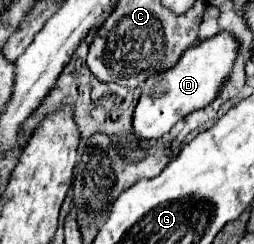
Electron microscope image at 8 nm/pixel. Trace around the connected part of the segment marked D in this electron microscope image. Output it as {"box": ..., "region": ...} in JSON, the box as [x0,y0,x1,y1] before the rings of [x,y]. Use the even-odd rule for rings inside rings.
{"box":[132,32,236,142],"region":[[[220,32],[214,38],[192,46],[188,52],[180,56],[180,60],[172,68],[152,74],[142,84],[142,94],[132,114],[134,136],[140,142],[158,140],[164,134],[168,134],[178,120],[182,120],[194,110],[208,106],[216,98],[226,76],[230,74],[234,60],[236,60],[236,40],[228,32]]]}

